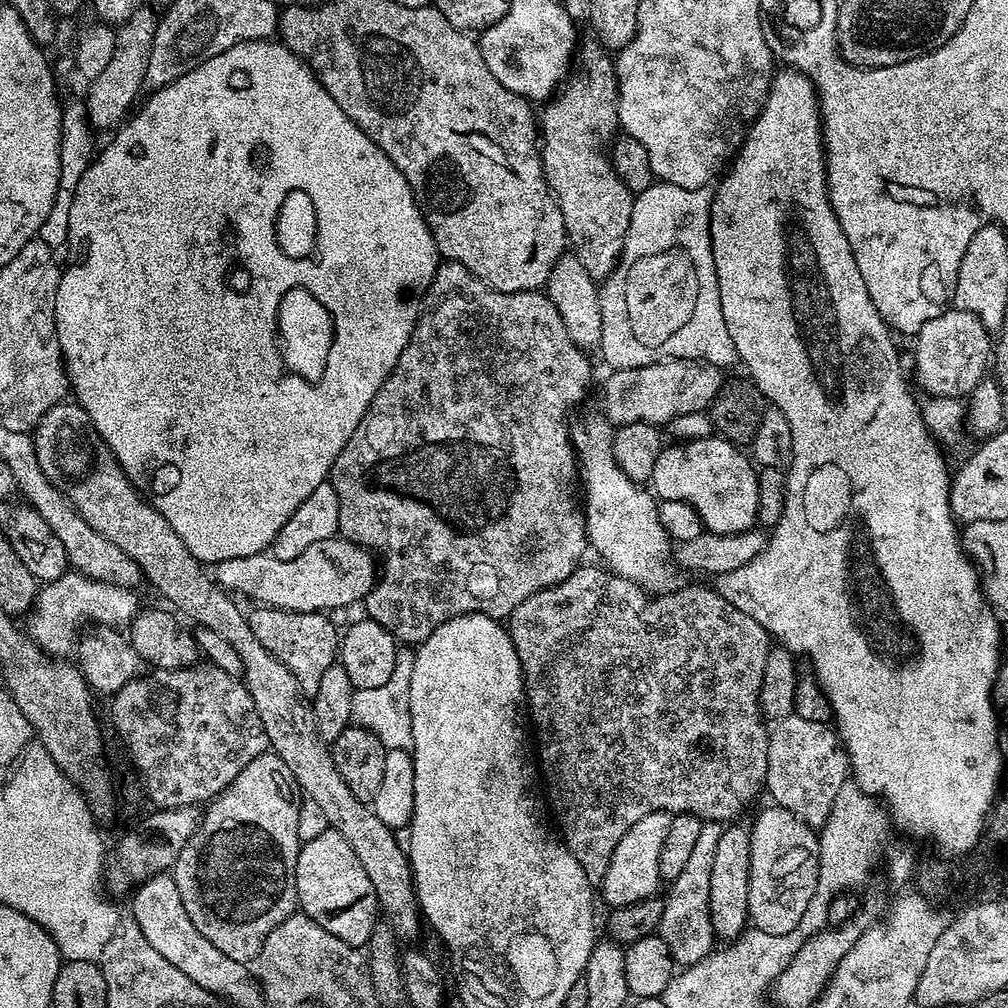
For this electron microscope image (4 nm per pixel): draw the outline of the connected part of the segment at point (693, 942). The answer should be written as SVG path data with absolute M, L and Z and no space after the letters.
M704 822L690 858L678 878L671 881L668 897L663 897L661 920L658 935L666 942L673 961L677 965L697 964L714 951L714 937L710 922L710 869L714 866L714 849L718 846L721 825Z

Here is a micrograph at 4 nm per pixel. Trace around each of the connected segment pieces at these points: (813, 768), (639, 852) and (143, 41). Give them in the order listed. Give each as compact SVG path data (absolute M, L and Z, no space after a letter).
M795 714L775 721L768 733L764 779L767 795L772 795L771 803L775 807L790 810L813 830L819 830L830 814L838 786L842 786L849 776L848 753L827 723L819 724Z
M651 812L646 818L638 818L626 834L622 834L622 842L614 846L614 854L610 858L610 866L606 866L604 881L598 885L598 892L604 895L609 909L628 907L643 900L655 897L662 887L658 870L658 854L662 854L662 842L666 840L666 830L670 830L672 816L666 812Z
M144 6L137 8L127 20L115 29L116 45L110 62L107 63L102 74L92 78L87 85L89 86L88 96L86 95L88 122L93 129L112 127L115 129L117 127L115 124L120 119L123 121L133 111L134 105L137 103L136 95L144 88L144 75L146 66L150 62L150 50L154 42L158 19L157 13L147 12L146 8Z

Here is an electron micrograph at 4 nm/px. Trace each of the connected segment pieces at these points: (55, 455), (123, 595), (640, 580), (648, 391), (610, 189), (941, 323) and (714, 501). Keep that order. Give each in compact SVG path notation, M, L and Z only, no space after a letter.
M61 402L54 405L36 425L34 439L42 474L46 474L49 482L76 507L78 514L82 514L82 518L86 518L86 522L90 522L94 530L98 530L104 538L110 538L114 546L118 546L125 552L138 565L146 580L149 580L169 600L167 603L177 613L185 612L193 620L193 625L214 630L214 634L226 638L226 642L230 642L230 646L238 650L244 671L242 679L248 688L250 698L254 698L254 710L258 710L258 718L262 718L269 749L275 752L278 758L282 758L286 766L290 766L290 774L294 774L297 789L307 799L316 803L325 812L329 825L338 834L342 834L346 842L350 842L350 850L354 850L358 862L362 862L362 870L370 874L370 882L374 886L379 911L390 922L399 939L404 942L415 941L412 939L419 934L420 924L422 928L422 913L420 904L416 900L416 887L412 881L412 867L408 865L405 845L401 841L399 844L396 841L397 833L393 828L386 826L386 822L382 822L382 818L378 818L378 814L374 814L371 807L356 797L354 790L350 790L346 782L342 782L342 774L338 774L338 766L334 766L332 749L321 736L316 725L316 715L312 713L311 703L298 686L294 674L290 674L290 670L286 670L286 666L282 666L282 662L278 662L278 658L274 658L274 654L270 654L270 650L266 650L266 646L258 642L254 630L250 630L247 615L243 611L240 613L239 606L232 601L235 599L221 588L209 573L208 576L204 573L207 572L205 565L196 560L194 554L190 554L190 550L182 542L182 538L178 538L178 534L170 530L170 522L166 522L166 518L162 518L162 514L158 514L153 504L145 500L142 493L132 485L112 451L106 446L104 439L96 433L96 428L90 422L84 408L75 402Z
M69 570L62 578L47 581L39 589L35 604L26 616L27 635L31 636L37 646L43 648L49 656L67 657L77 643L76 631L79 630L80 624L86 623L87 620L114 629L127 625L138 611L136 594L131 588L107 584L105 580L92 580L80 572Z
M588 420L577 428L575 425L570 432L582 481L582 507L591 551L605 560L601 561L608 571L634 582L645 593L671 592L678 568L673 560L673 541L658 518L657 497L620 469L612 457L613 429L600 420Z
M657 360L650 366L618 368L611 375L612 377L604 384L603 415L612 426L634 422L646 422L657 426L671 425L672 420L682 414L694 414L711 409L713 398L720 393L726 383L725 373L713 364L704 363L703 360Z
M596 42L591 43L592 44L586 45L585 48L583 45L583 47L579 49L578 68L580 64L580 73L577 74L576 81L574 81L574 76L574 79L563 89L563 91L553 95L551 99L543 105L543 108L545 107L544 113L541 111L538 116L538 140L540 143L540 161L544 167L544 177L548 183L548 188L552 191L552 197L556 200L558 210L562 210L567 243L570 245L571 251L582 262L582 266L586 266L586 274L590 274L592 280L603 282L608 279L611 272L616 269L616 263L620 261L620 255L622 254L624 243L626 242L626 230L630 230L630 214L632 213L634 196L622 182L622 178L619 174L613 170L612 161L609 153L606 151L606 146L611 145L620 128L620 115L618 114L618 98L620 97L620 91L616 89L616 61L613 53L609 52L607 48L601 48L599 43Z
M955 306L938 318L930 318L920 332L915 333L916 376L929 397L967 397L985 379L994 356L994 340L974 314Z
M713 434L697 440L672 442L672 445L661 447L658 462L654 462L654 470L650 481L650 488L660 500L677 500L694 506L707 531L725 536L747 532L757 523L758 510L758 478L757 469L747 455L744 456L739 447L732 441L724 439L719 434Z

